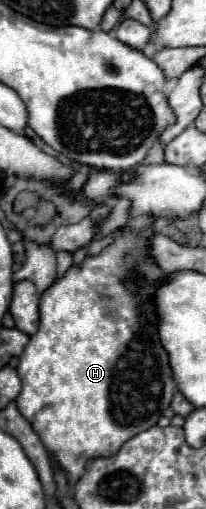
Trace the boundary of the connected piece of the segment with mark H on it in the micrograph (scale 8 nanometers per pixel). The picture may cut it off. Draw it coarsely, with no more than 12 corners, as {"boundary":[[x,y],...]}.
{"boundary":[[150,215],[40,297],[18,411],[72,487],[176,393]]}

